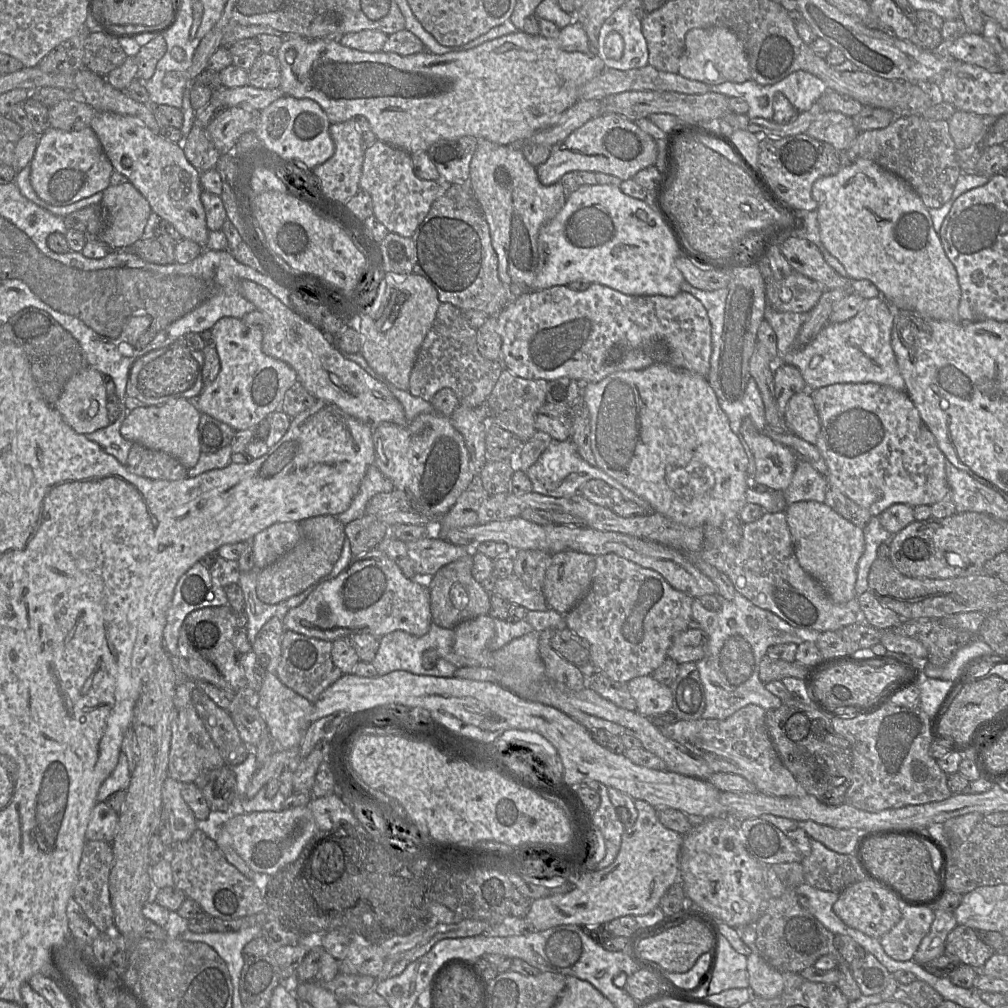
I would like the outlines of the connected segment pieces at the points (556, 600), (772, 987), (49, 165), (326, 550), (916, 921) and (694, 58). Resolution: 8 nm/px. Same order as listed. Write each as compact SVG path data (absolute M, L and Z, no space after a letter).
M566 550L551 555L542 587L550 609L565 615L587 594L596 556Z
M751 953L747 957L747 970L753 996L772 999L783 992L783 973L772 967L759 953Z
M50 127L40 135L30 166L30 182L37 196L56 206L67 206L103 192L111 185L110 177L115 171L91 127L78 131Z
M321 515L299 522L301 540L269 566L258 570L256 594L265 604L280 604L298 595L321 578L327 576L341 555L346 538L343 525L335 516Z
M902 906L900 921L879 939L883 950L894 960L912 960L933 920L932 908Z
M719 26L696 28L686 34L685 47L679 58L678 74L708 85L719 85L724 82L744 83L751 79L743 43L734 32Z

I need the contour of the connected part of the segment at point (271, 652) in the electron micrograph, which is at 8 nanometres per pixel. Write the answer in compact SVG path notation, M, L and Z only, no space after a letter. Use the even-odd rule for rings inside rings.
M281 615L270 618L258 632L252 644L252 651L256 655L268 656L266 671L276 673L281 656L281 641L285 631Z

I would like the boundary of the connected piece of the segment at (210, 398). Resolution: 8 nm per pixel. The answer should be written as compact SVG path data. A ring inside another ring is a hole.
M223 317L211 331L220 360L220 371L209 385L204 386L195 407L235 431L256 428L269 414L282 411L284 395L297 381L297 374L287 363L263 353L263 330L256 325L247 325L239 318Z

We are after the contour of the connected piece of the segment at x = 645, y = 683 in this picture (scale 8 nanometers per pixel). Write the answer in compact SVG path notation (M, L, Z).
M651 675L632 678L627 682L627 686L641 715L649 717L672 709L670 687L660 683Z

